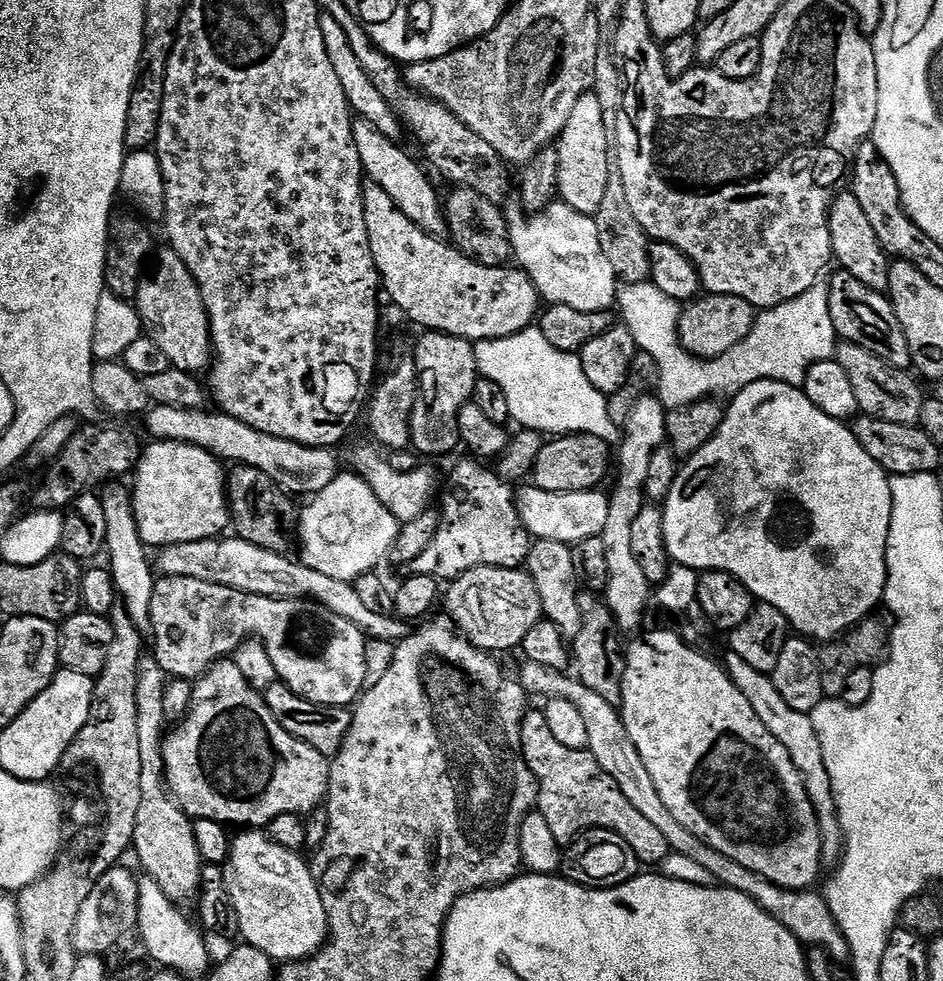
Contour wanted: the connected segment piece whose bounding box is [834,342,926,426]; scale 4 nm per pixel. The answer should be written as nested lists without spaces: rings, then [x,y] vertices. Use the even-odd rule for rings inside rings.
[[[843,342],[837,343],[834,359],[840,363],[842,370],[846,370],[846,378],[850,378],[850,386],[854,386],[854,398],[858,398],[858,406],[863,415],[873,416],[882,422],[898,422],[898,426],[919,425],[926,393],[920,389],[921,381],[911,371],[895,368],[886,362],[882,362],[882,358],[870,354],[870,350],[862,350],[862,346]]]

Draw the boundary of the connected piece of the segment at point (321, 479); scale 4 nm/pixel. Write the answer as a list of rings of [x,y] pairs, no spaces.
[[[155,405],[145,417],[144,422],[156,440],[180,441],[183,444],[196,445],[206,450],[218,460],[235,465],[248,465],[252,469],[262,470],[279,485],[285,493],[294,496],[302,494],[304,498],[316,495],[330,486],[340,474],[338,462],[331,449],[312,448],[294,443],[293,440],[274,438],[238,422],[232,416],[209,410],[186,410],[180,407]]]

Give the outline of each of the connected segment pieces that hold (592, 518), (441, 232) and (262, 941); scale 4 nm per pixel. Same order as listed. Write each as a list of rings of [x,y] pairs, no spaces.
[[[535,486],[516,492],[516,509],[520,523],[529,537],[574,545],[583,540],[592,542],[603,537],[608,517],[608,496],[600,490],[554,494]]]
[[[362,118],[353,119],[352,133],[354,146],[358,146],[360,164],[364,167],[364,176],[371,183],[382,186],[382,190],[390,194],[394,206],[398,206],[398,210],[402,210],[402,214],[406,214],[406,218],[410,218],[414,226],[418,226],[431,236],[447,237],[448,222],[442,196],[436,193],[436,188],[432,185],[433,177],[427,171],[424,173],[420,169],[421,161],[419,159],[416,161],[406,149],[399,148],[401,145],[397,141],[386,138],[386,134],[374,130],[374,126],[370,126],[370,122]]]
[[[244,830],[239,835],[231,841],[223,869],[243,943],[262,950],[274,962],[299,962],[316,955],[330,933],[309,861],[278,846],[263,831]]]

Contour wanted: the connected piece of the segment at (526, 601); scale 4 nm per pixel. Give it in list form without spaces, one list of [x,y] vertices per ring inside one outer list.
[[[474,567],[457,576],[447,585],[446,598],[442,604],[446,606],[445,615],[459,630],[465,639],[470,640],[476,649],[489,654],[500,654],[516,647],[521,647],[526,635],[543,619],[543,604],[538,589],[528,572],[522,568]]]

